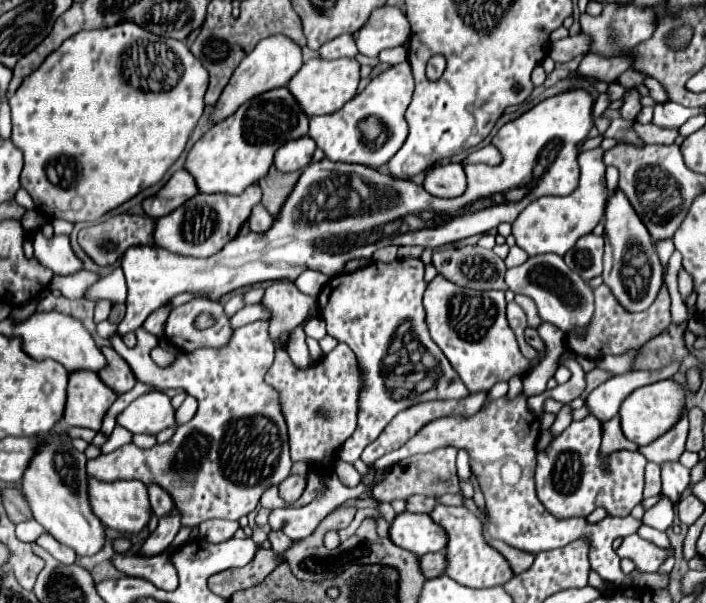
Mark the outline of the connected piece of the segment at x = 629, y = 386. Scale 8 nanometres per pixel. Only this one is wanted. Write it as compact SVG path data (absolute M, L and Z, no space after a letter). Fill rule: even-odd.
M671 362L669 366L655 370L655 372L625 372L625 374L613 376L611 380L607 380L599 388L595 388L589 394L589 398L585 400L585 404L591 410L591 414L595 414L597 420L607 422L619 412L619 406L627 398L627 394L631 394L635 388L673 378L673 374L679 370L679 366L681 366L679 362Z

